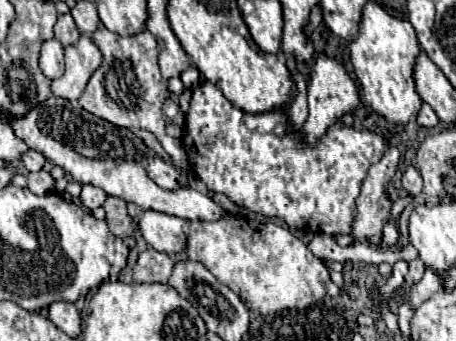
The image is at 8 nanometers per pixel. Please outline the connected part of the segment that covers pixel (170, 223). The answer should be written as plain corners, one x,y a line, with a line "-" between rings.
142,210
138,218
138,228
144,240
160,252
180,254
186,248
186,220
178,216
170,216
156,210

